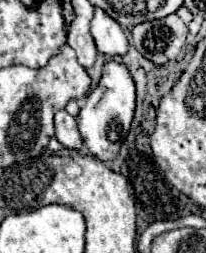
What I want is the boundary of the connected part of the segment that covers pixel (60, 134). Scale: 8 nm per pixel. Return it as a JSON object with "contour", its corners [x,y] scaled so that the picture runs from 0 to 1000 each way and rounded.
{"contour":[[[306,431],[267,447],[267,542],[325,589],[374,589],[403,565],[393,534],[383,534],[383,510],[374,510],[364,462],[345,462]]]}

